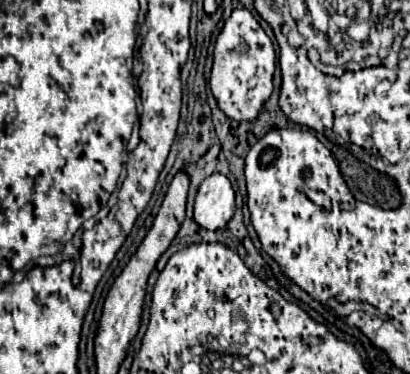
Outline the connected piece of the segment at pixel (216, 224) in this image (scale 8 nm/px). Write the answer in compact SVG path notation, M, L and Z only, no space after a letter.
M222 173L202 181L194 201L194 221L208 231L224 229L234 215L234 191Z

